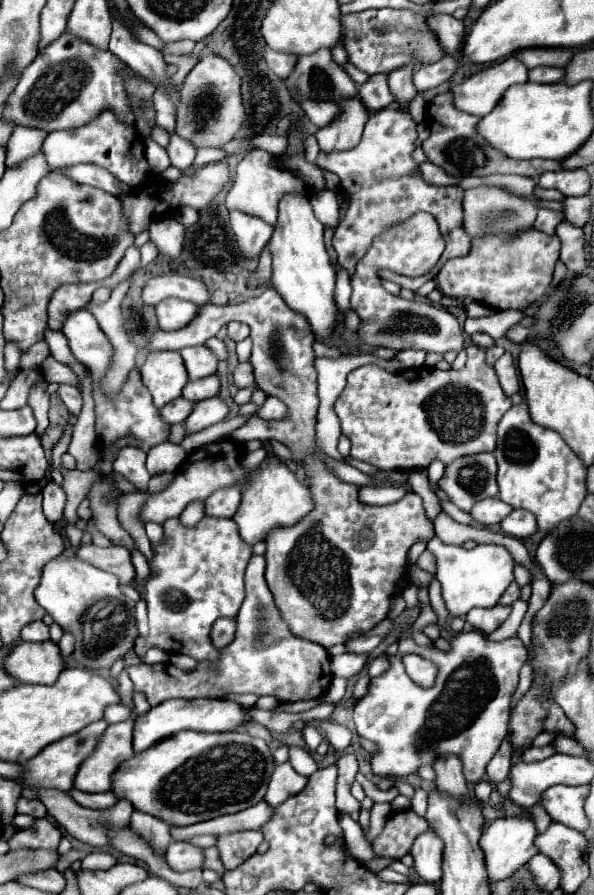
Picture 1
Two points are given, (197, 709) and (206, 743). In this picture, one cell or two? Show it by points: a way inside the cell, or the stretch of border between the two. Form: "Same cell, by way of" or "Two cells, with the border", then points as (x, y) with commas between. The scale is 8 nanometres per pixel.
Two cells, with the border (135, 753), (143, 752), (156, 742), (184, 730), (197, 730), (209, 733), (237, 731)

